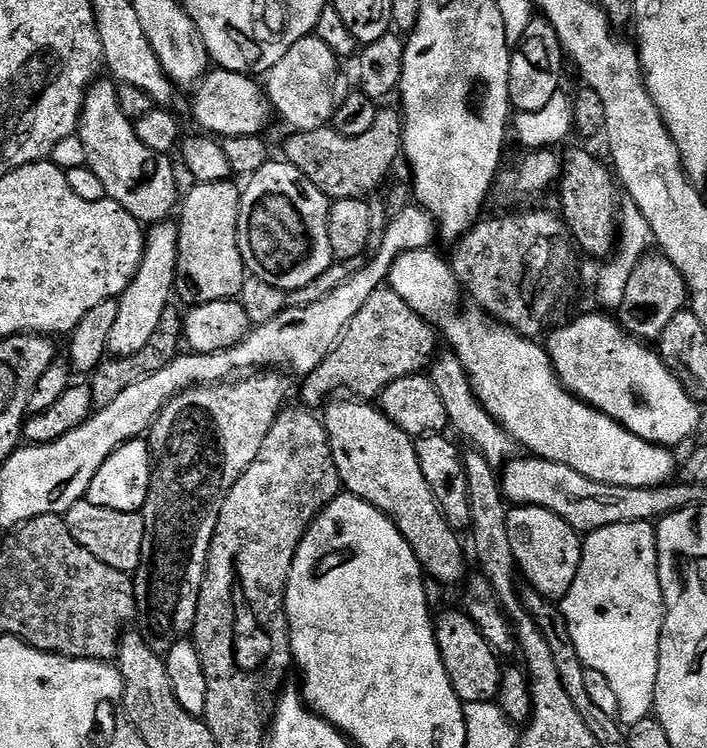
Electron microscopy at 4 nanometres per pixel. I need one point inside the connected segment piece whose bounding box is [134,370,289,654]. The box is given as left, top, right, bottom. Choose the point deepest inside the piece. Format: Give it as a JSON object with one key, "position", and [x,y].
{"position":[205,438]}

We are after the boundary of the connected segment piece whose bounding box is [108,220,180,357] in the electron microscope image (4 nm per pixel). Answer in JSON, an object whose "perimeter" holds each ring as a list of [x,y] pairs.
{"perimeter":[[[172,220],[161,221],[147,231],[143,260],[130,286],[118,300],[118,318],[111,327],[108,342],[108,352],[113,357],[138,354],[138,350],[150,342],[154,330],[158,330],[158,322],[162,322],[162,314],[170,306],[168,299],[174,296],[179,232],[179,225]]]}

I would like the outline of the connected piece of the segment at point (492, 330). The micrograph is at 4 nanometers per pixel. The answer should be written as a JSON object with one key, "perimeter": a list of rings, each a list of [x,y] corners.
{"perimeter":[[[436,250],[423,252],[411,252],[402,254],[390,270],[387,278],[393,292],[398,294],[408,305],[417,312],[423,320],[438,329],[439,335],[448,339],[447,347],[455,352],[460,360],[468,380],[472,383],[472,389],[476,396],[484,403],[485,410],[508,432],[517,445],[529,448],[533,457],[541,460],[549,460],[551,463],[561,463],[584,475],[586,479],[592,479],[596,483],[604,483],[610,487],[628,488],[657,488],[667,485],[677,475],[678,460],[671,456],[667,447],[659,444],[651,444],[634,433],[626,430],[617,420],[591,408],[584,401],[573,396],[567,388],[561,384],[552,368],[552,360],[547,351],[540,348],[535,339],[527,336],[519,336],[511,328],[491,319],[485,318],[479,311],[468,312],[463,316],[456,312],[456,303],[462,296],[462,285],[452,272],[449,263],[436,253]]]}

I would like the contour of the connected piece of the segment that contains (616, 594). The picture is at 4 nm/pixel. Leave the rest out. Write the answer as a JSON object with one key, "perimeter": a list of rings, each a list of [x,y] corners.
{"perimeter":[[[647,520],[630,521],[626,524],[610,525],[596,532],[587,533],[583,541],[581,566],[574,578],[573,585],[562,597],[562,611],[570,626],[570,638],[574,638],[574,647],[578,650],[578,658],[582,658],[585,669],[589,672],[602,674],[606,682],[610,682],[614,694],[618,694],[618,720],[621,725],[631,726],[649,719],[653,715],[656,702],[656,683],[658,682],[658,658],[660,657],[660,635],[664,629],[664,595],[658,578],[656,565],[656,529]]]}

